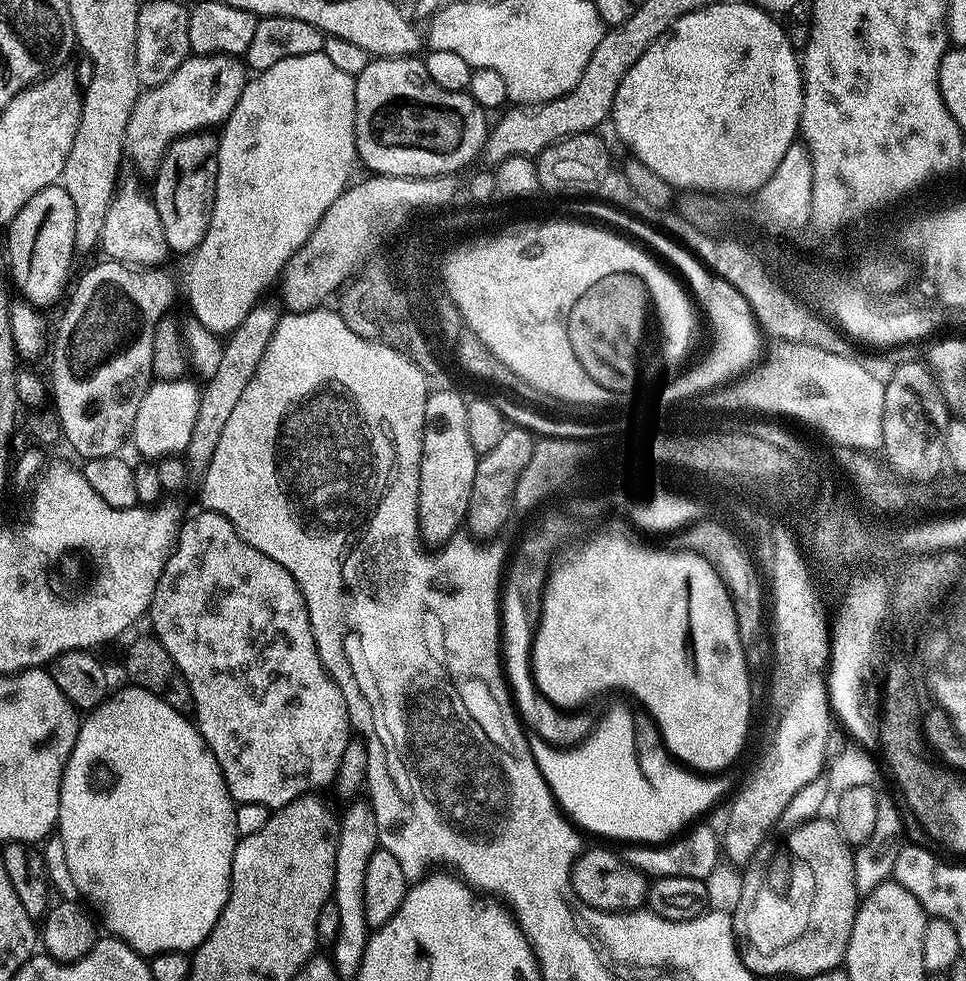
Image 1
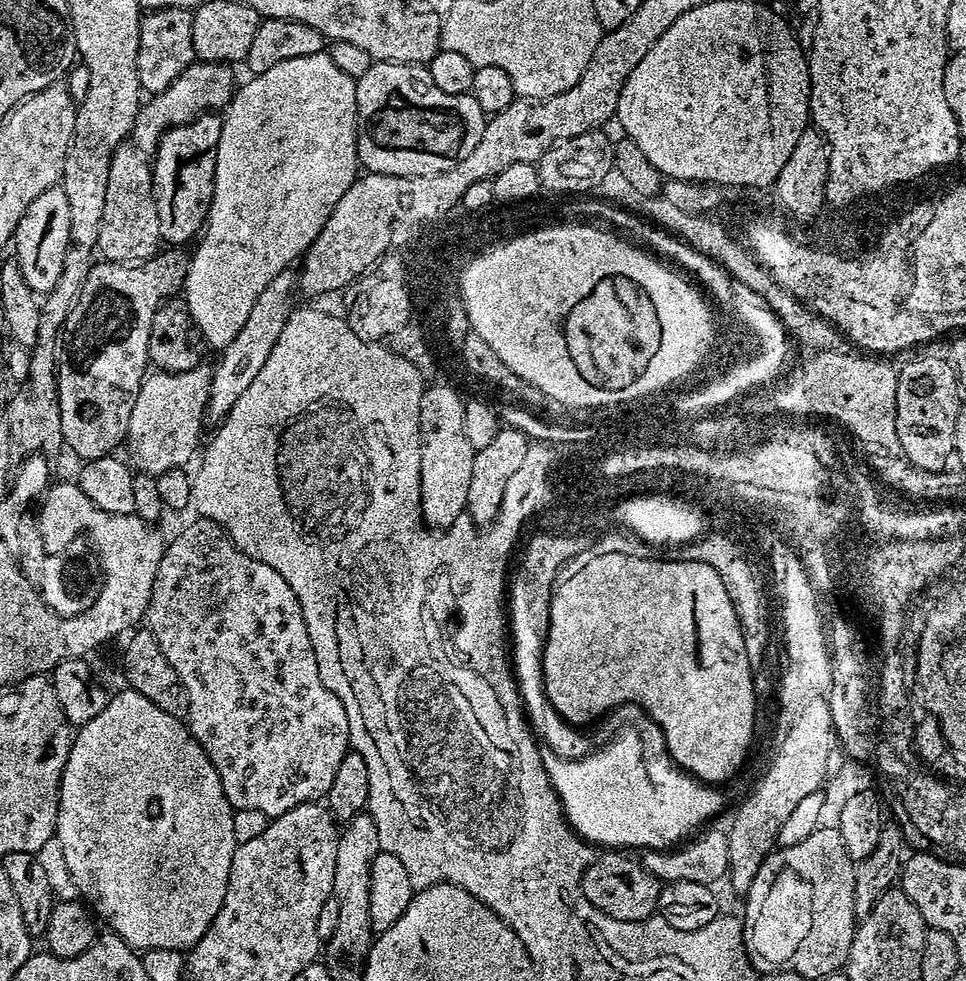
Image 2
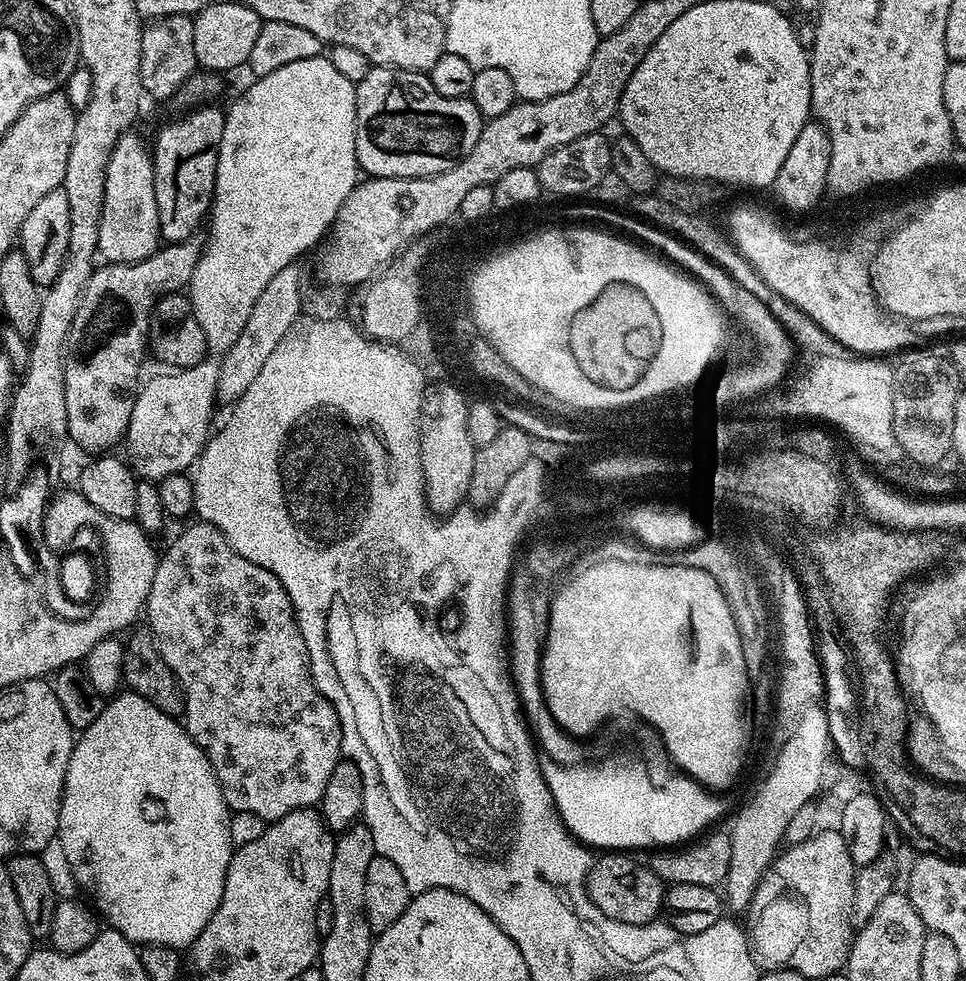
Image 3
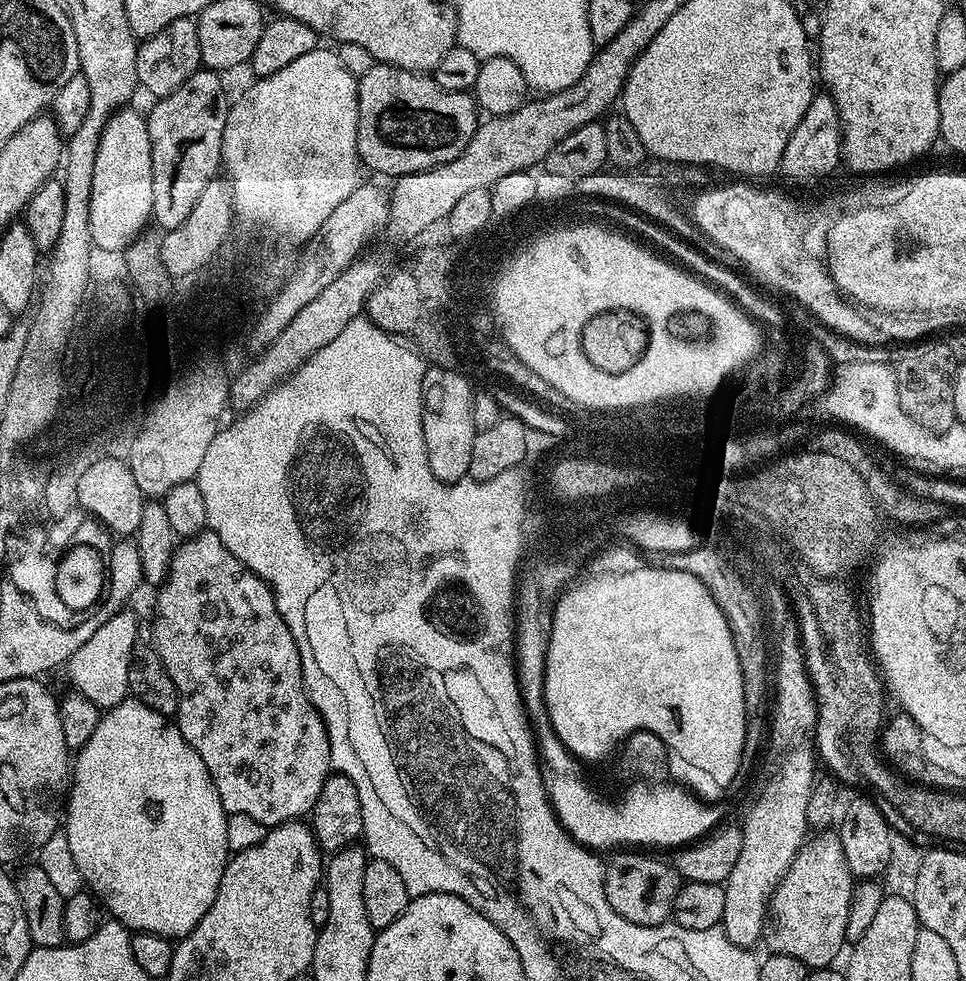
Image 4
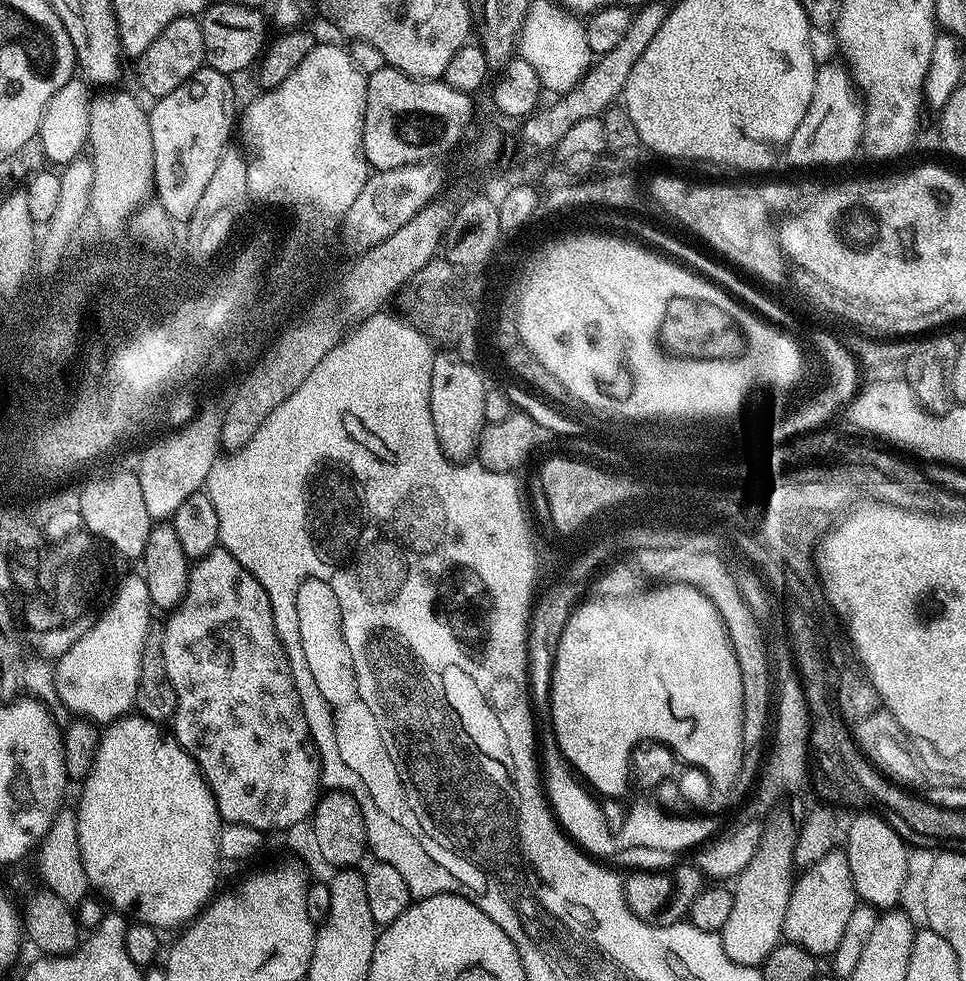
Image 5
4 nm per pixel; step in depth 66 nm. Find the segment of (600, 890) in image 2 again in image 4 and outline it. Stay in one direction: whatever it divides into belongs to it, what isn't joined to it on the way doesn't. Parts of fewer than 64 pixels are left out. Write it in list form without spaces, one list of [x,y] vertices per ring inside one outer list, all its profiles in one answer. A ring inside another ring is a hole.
[[[616,850],[604,864],[604,893],[622,918],[642,926],[665,923],[672,915],[674,898],[680,889],[682,878],[667,859],[643,856],[640,850]]]

